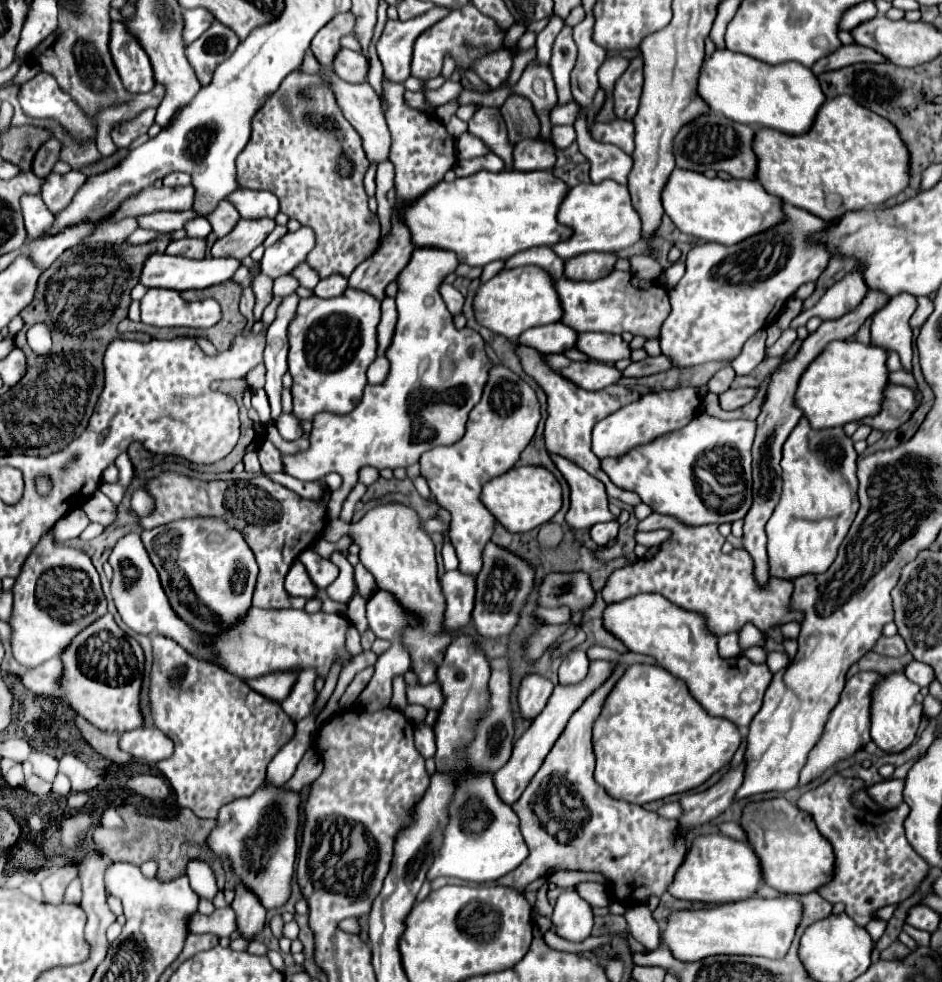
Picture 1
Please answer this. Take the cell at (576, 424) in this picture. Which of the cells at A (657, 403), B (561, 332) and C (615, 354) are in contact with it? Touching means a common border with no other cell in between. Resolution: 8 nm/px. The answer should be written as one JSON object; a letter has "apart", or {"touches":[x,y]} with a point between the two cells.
{"A":{"touches":[603,419]},"B":{"touches":[530,347]},"C":"apart"}

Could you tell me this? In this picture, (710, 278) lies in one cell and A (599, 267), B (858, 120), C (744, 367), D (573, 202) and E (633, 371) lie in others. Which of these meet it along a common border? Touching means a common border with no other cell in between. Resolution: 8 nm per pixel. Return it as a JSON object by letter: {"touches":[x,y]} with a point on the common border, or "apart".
{"A":"apart","B":{"touches":[810,212]},"C":{"touches":[745,342]},"D":"apart","E":{"touches":[668,358]}}

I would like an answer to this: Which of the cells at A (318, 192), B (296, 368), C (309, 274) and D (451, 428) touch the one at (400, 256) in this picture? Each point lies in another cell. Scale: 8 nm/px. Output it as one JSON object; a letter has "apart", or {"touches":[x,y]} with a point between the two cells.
{"A":{"touches":[365,260]},"B":{"touches":[367,293]},"C":"apart","D":{"touches":[406,265]}}

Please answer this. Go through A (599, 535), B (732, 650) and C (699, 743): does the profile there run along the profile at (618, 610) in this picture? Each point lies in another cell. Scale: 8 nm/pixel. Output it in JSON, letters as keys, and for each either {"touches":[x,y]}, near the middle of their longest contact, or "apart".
{"A":"apart","B":{"touches":[724,657]},"C":{"touches":[698,701]}}

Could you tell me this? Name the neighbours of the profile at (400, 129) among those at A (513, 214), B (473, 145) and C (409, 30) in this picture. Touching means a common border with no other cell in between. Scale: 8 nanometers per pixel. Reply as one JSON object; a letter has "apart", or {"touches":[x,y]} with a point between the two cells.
{"A":{"touches":[421,194]},"B":{"touches":[456,149]},"C":{"touches":[392,81]}}

